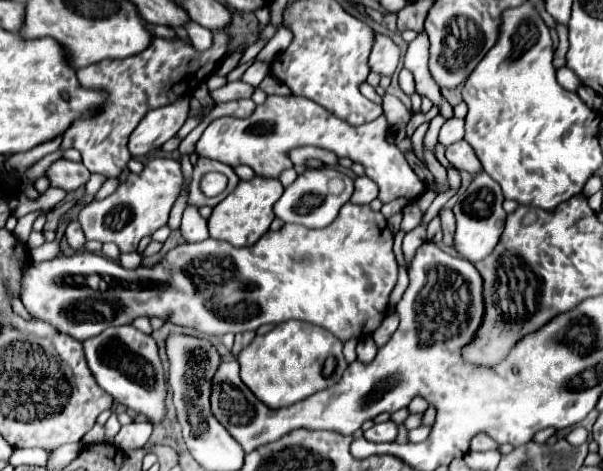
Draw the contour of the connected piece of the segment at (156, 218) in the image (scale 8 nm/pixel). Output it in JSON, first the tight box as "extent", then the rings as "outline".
{"extent":[78,159,184,253],"outline":[[[150,159],[140,175],[130,173],[124,183],[118,185],[118,189],[108,195],[102,201],[92,201],[88,207],[84,207],[78,215],[78,221],[82,223],[84,235],[88,241],[100,241],[100,243],[116,243],[122,253],[136,251],[142,237],[152,235],[160,227],[168,223],[170,211],[180,197],[184,187],[184,173],[182,165],[176,159]]]}

